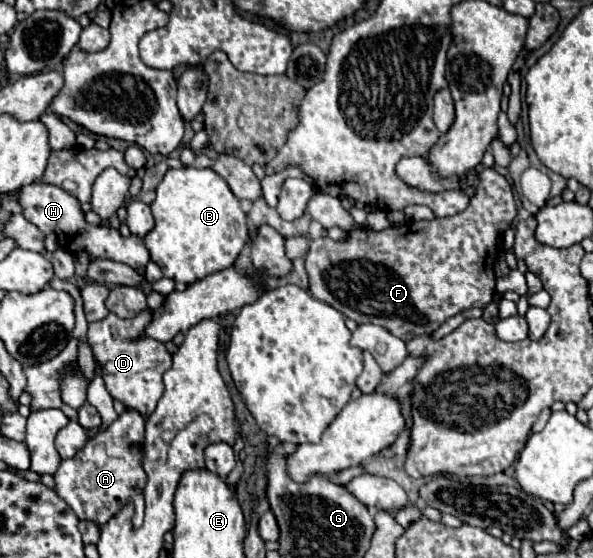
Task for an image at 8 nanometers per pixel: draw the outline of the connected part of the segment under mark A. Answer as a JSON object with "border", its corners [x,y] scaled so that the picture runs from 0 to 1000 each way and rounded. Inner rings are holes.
{"border":[[[209,738],[199,746],[179,771],[169,771],[162,781],[148,785],[145,799],[132,806],[132,814],[121,824],[105,824],[98,835],[98,846],[91,849],[94,864],[94,885],[128,918],[135,932],[155,935],[165,946],[175,946],[189,925],[196,925],[212,903],[226,903],[226,925],[223,943],[236,946],[243,932],[243,889],[239,875],[246,871],[246,846],[239,839],[239,806],[243,806],[243,760],[246,753],[233,738]]]}

